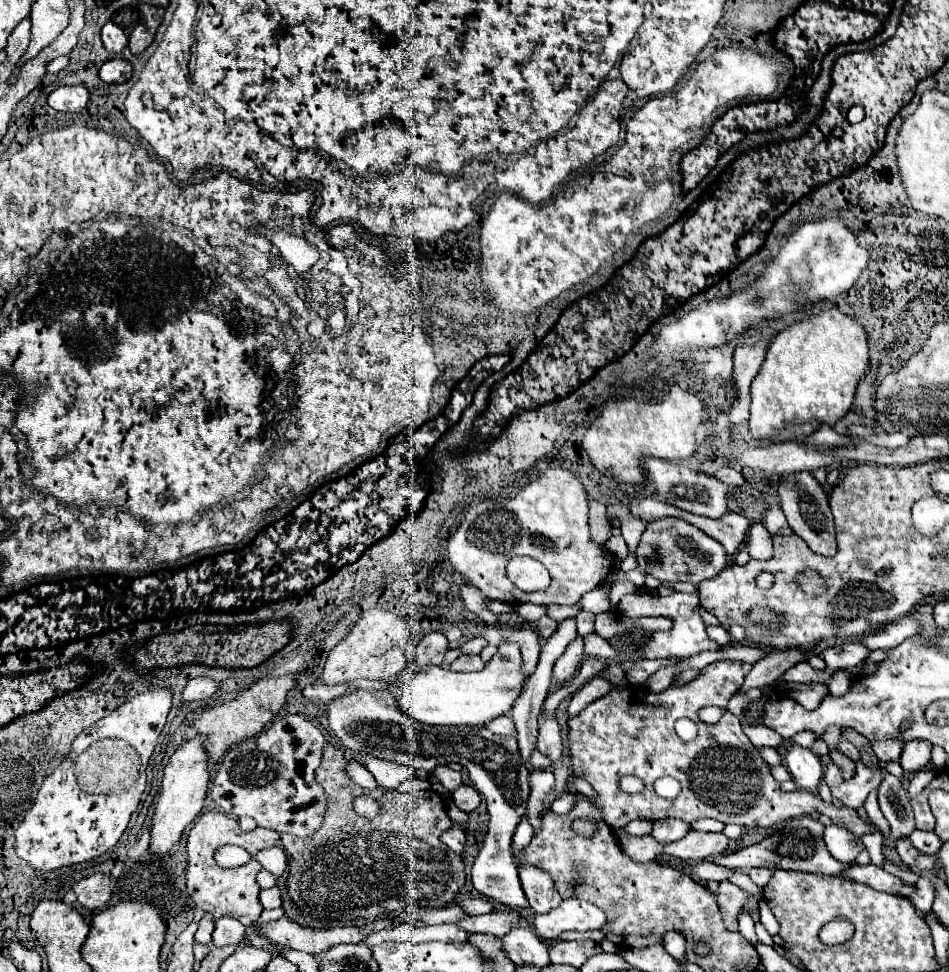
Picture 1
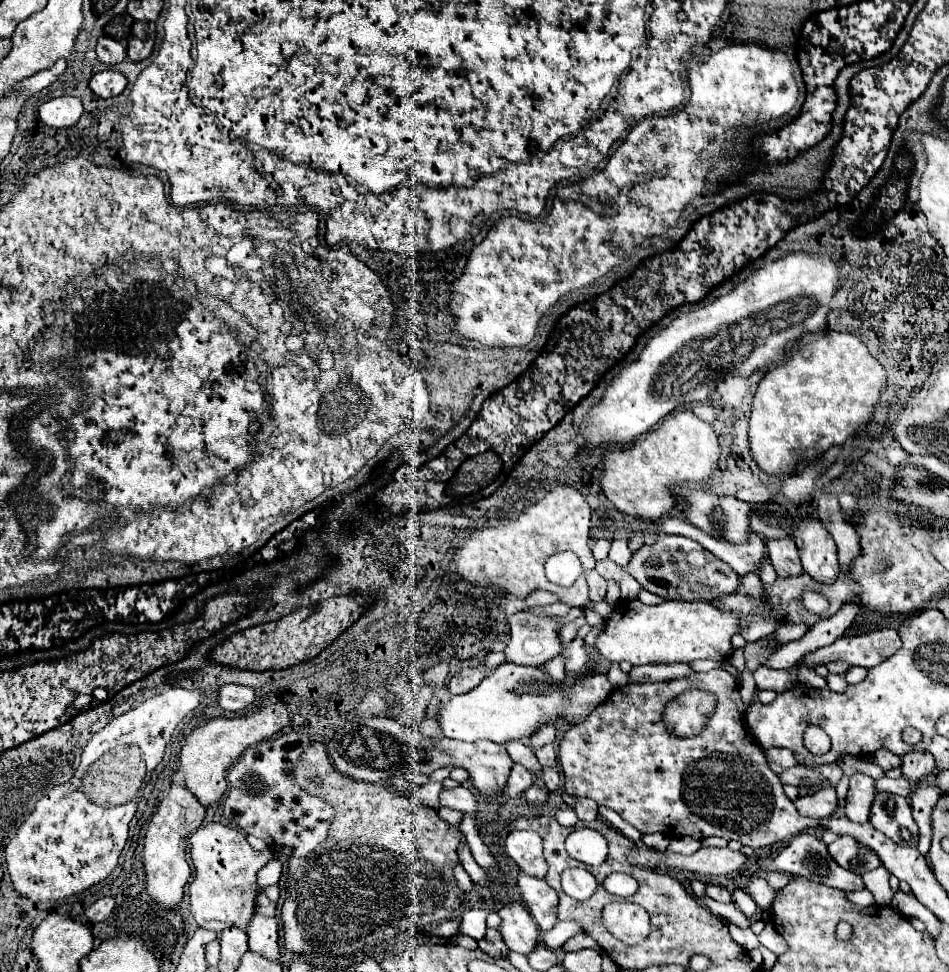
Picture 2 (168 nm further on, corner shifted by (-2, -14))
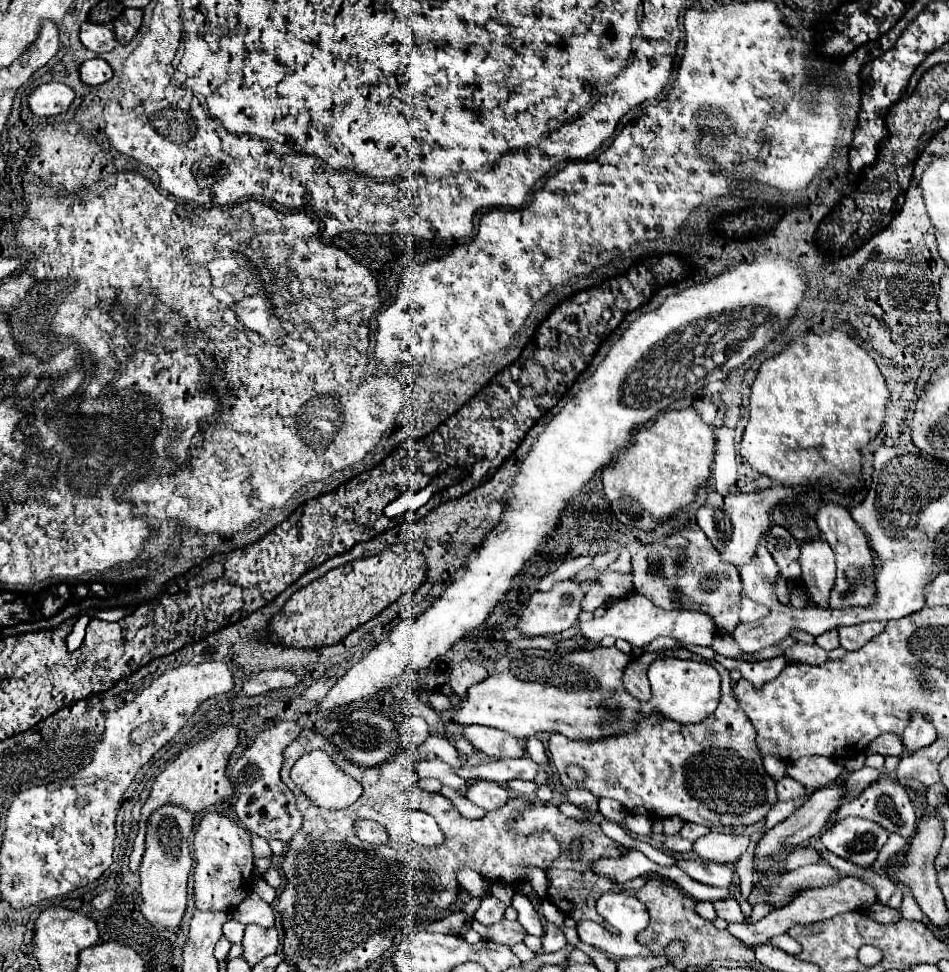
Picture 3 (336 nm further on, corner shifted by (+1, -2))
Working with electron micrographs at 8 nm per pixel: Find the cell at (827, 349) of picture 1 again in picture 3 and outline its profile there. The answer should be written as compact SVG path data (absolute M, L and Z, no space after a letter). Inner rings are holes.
M832 330L832 332L826 332L822 336L814 334L814 332L808 332L806 336L800 336L796 338L794 342L790 342L778 356L774 358L768 358L758 374L756 374L756 380L752 384L752 396L750 396L750 420L748 420L748 426L744 430L744 436L742 436L742 442L740 442L740 454L744 456L744 460L760 474L768 476L772 482L776 484L782 484L782 486L802 486L802 488L822 488L822 486L828 486L840 494L846 494L850 492L852 488L856 488L860 484L860 470L862 470L862 462L860 462L860 450L862 450L862 444L868 444L870 440L874 440L880 432L880 428L884 426L884 408L886 408L886 402L888 402L888 388L886 388L886 382L884 382L884 376L882 372L878 370L874 358L856 344L856 340L852 340L846 332L840 332L840 330Z

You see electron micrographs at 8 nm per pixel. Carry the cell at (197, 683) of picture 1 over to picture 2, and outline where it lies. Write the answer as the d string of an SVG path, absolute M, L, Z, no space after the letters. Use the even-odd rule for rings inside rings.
M223 684L217 690L217 704L223 710L243 710L245 706L249 706L255 698L255 690L247 688L247 686L237 686L237 684Z

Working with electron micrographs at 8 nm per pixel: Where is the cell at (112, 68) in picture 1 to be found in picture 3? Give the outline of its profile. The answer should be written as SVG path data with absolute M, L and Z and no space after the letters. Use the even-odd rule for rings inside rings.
M94 58L94 60L86 60L80 66L80 80L84 84L90 86L98 86L104 84L112 78L112 68L108 62L104 62L102 58Z

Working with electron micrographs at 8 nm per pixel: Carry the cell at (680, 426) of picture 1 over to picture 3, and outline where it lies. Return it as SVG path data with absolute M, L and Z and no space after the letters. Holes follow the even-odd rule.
M692 408L660 412L654 426L640 428L628 452L622 452L602 470L604 492L614 516L626 526L654 530L696 500L696 490L704 486L710 476L712 454L714 432Z

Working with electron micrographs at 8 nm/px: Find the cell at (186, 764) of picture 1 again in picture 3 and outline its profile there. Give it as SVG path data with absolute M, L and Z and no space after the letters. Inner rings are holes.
M166 806L154 812L148 820L146 830L146 852L138 868L140 874L140 912L142 916L158 928L176 932L180 928L186 900L188 900L188 874L192 870L192 858L188 850L188 836L192 832L192 816L182 812L182 808Z

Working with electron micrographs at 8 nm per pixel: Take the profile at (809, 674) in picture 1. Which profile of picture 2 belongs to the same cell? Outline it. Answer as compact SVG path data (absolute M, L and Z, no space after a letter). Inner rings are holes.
M759 666L753 672L753 678L757 682L759 690L773 690L773 692L785 692L791 690L797 684L797 676L795 672L789 670L771 670L765 666Z

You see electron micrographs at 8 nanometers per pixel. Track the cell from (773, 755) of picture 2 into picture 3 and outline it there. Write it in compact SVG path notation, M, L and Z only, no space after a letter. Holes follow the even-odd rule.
M766 756L764 758L764 770L772 780L780 780L786 776L786 762L778 760L774 756Z

